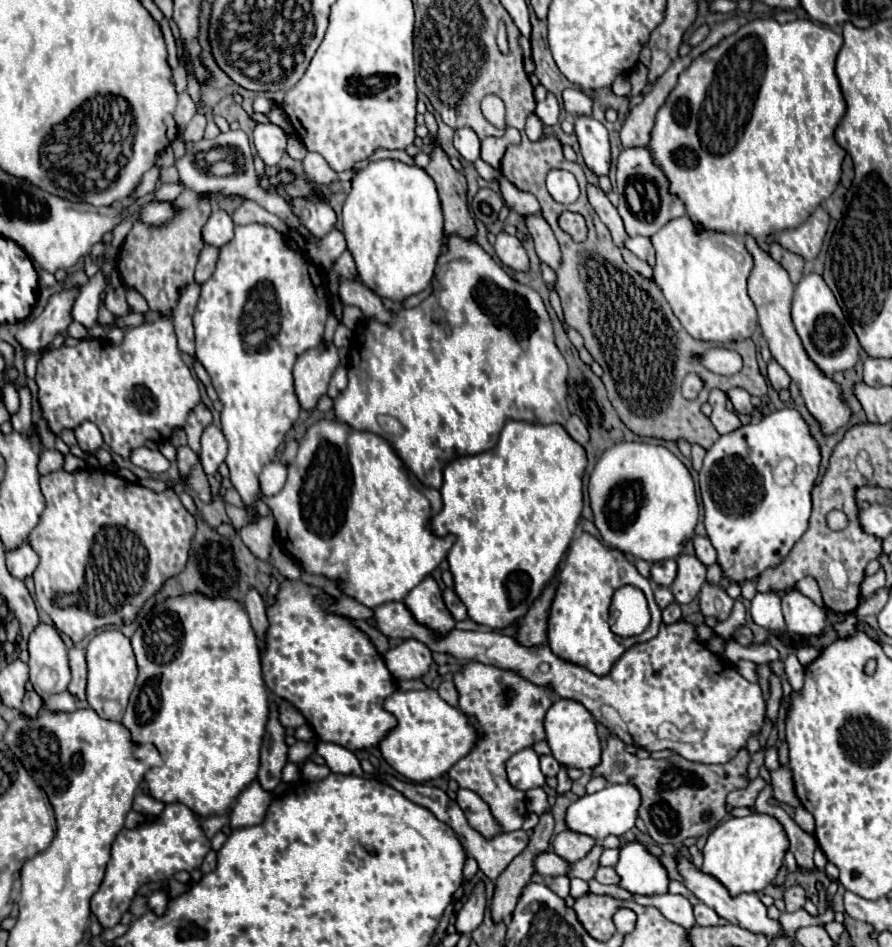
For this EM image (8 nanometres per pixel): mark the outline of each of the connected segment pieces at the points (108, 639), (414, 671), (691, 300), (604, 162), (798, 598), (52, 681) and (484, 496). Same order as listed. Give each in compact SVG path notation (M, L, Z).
M101 632L89 642L85 652L87 652L87 668L89 668L89 676L87 676L89 706L101 718L121 722L125 708L127 708L127 700L133 692L135 678L137 678L137 664L135 664L129 638L123 636L121 632Z
M405 638L397 648L391 648L383 656L383 660L385 660L385 666L391 672L391 676L397 680L419 678L433 664L429 646L415 638Z
M681 216L653 234L651 242L657 252L653 280L663 290L683 328L695 340L729 344L753 336L757 328L757 310L747 294L753 258L739 236L705 230L697 232L689 216Z
M575 116L575 134L585 164L597 176L607 174L611 164L611 152L609 152L609 136L605 126L591 116Z
M799 592L783 596L783 616L787 630L801 636L819 636L827 624L827 612Z
M39 624L29 638L29 676L41 698L65 692L71 682L67 648L49 624Z
M515 420L505 422L499 442L491 450L473 456L459 456L445 466L441 486L443 508L431 518L431 530L437 536L455 536L447 560L455 592L475 624L491 630L515 626L527 616L529 608L551 580L555 580L557 568L567 554L581 516L585 466L587 456L583 446L579 446L563 426L537 426Z

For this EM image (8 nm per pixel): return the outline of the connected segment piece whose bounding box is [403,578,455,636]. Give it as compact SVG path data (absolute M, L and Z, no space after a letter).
M425 578L407 594L403 602L419 624L437 632L439 636L447 636L455 628L455 620L445 608L441 590L433 578Z

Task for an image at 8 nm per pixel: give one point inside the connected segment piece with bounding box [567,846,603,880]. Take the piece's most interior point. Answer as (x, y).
(585, 869)

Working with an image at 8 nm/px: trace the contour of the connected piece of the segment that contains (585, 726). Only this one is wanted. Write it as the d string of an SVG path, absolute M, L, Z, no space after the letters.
M559 698L551 704L551 708L545 714L545 732L547 732L547 742L557 758L557 762L573 768L593 768L601 760L601 742L597 736L597 726L595 718L591 712L577 700L569 698Z

